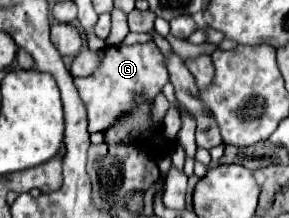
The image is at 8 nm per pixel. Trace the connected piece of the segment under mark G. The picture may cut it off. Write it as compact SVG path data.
M153 42L133 46L108 46L99 52L99 56L101 66L91 76L73 79L87 108L89 132L105 132L117 118L121 118L123 112L129 112L135 92L143 92L147 98L153 100L169 82L163 54Z

